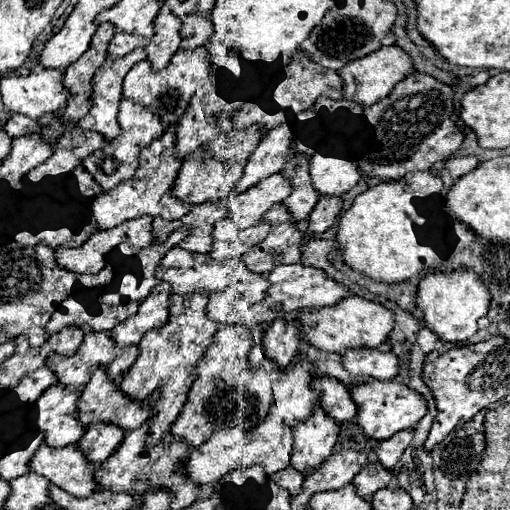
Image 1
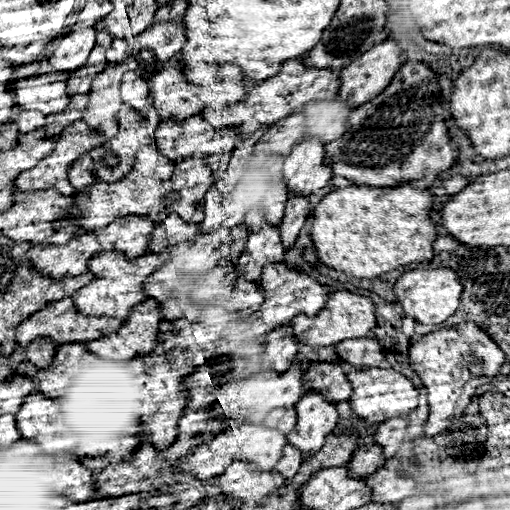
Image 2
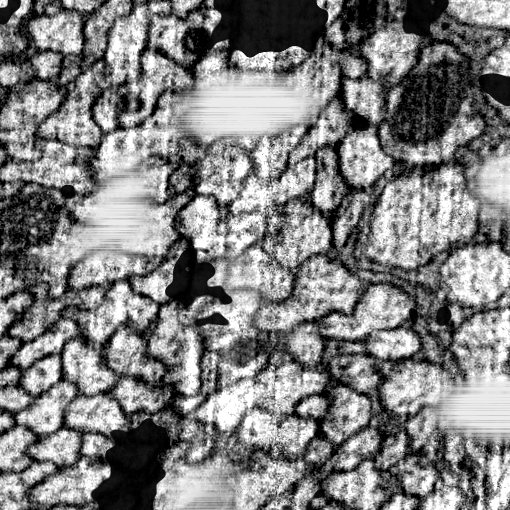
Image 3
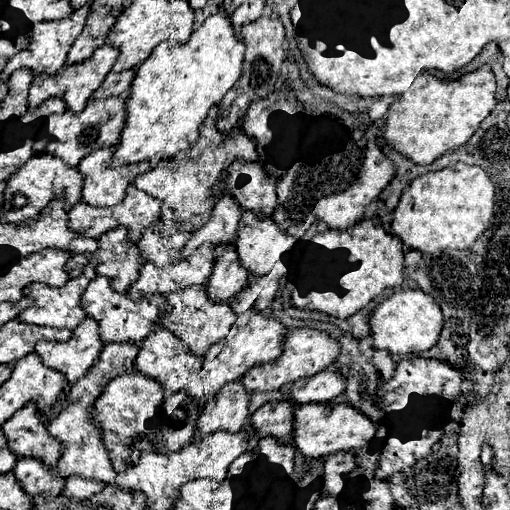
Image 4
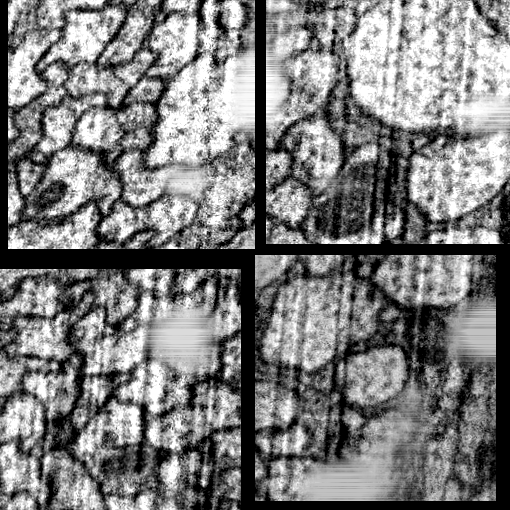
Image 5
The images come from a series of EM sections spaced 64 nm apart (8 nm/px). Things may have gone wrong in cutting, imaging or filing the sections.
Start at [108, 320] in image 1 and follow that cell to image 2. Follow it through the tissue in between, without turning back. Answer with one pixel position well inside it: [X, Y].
[59, 322]

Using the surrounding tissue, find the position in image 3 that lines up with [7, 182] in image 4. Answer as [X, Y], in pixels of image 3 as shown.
[114, 85]

